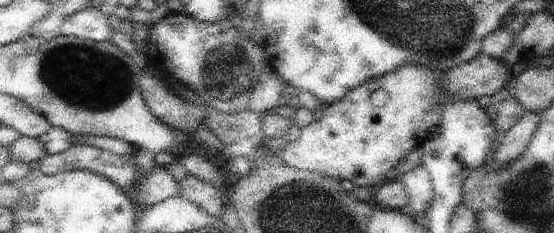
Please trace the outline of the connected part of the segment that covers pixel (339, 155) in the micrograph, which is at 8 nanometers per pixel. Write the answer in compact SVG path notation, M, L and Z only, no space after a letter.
M480 52L469 62L459 63L455 68L433 72L430 67L413 61L399 65L380 77L371 77L349 92L336 103L323 108L320 121L313 121L302 129L301 135L285 145L281 152L282 161L293 168L309 172L326 173L340 181L348 179L358 186L378 187L386 179L389 169L394 169L415 147L425 143L431 129L443 118L443 99L478 100L483 95L496 95L502 88L509 87L515 70L504 61Z

